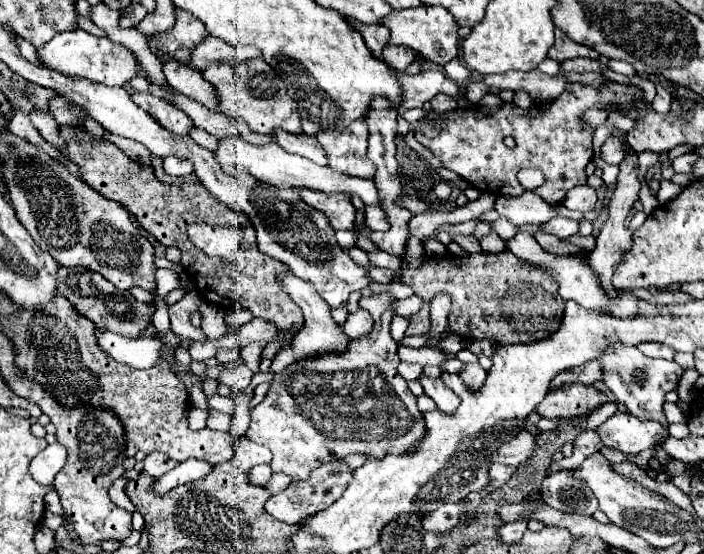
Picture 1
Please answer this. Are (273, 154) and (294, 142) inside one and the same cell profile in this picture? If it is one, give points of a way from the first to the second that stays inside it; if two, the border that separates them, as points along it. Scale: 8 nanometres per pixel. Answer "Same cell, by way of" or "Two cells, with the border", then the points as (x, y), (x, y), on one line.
Two cells, with the border (275, 142), (282, 149), (288, 151), (288, 153), (301, 155), (321, 166), (328, 166)

